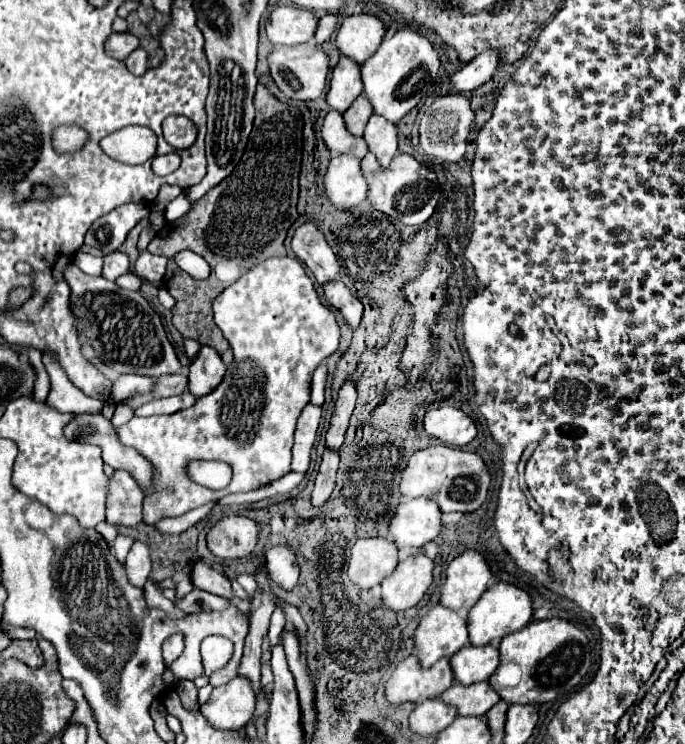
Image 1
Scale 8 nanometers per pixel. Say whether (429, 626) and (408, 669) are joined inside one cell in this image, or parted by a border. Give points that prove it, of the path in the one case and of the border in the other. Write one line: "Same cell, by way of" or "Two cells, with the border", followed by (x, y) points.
Two cells, with the border (414, 655), (420, 664), (421, 670), (428, 670), (432, 668), (434, 663), (439, 662), (440, 659), (449, 658)

